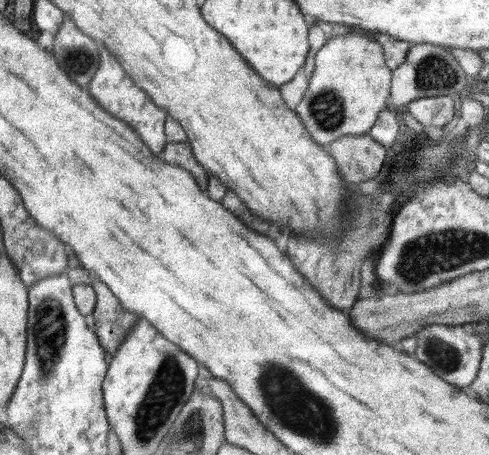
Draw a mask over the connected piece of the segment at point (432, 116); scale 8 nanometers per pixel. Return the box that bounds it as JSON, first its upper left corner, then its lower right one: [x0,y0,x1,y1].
[404,96,457,133]

